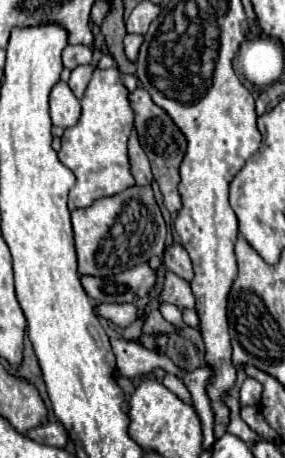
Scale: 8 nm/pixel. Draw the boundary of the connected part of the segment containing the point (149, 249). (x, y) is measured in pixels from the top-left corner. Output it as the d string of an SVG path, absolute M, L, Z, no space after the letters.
M132 186L116 196L102 198L90 208L72 212L78 272L90 276L110 276L132 266L146 264L152 256L162 256L166 224L150 186Z

